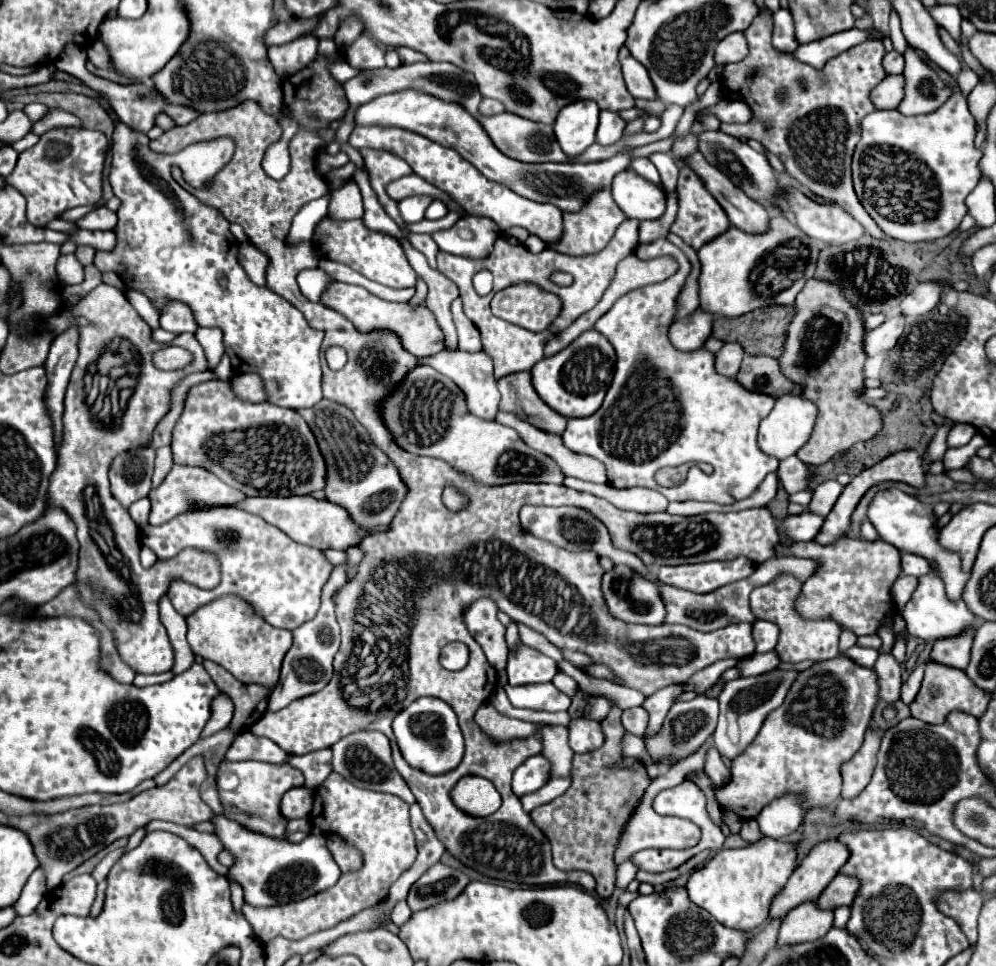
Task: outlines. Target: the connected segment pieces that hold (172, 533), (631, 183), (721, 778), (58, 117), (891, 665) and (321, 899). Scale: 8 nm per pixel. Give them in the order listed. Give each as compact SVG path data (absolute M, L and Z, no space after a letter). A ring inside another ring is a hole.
M211 508L201 512L185 512L161 526L147 526L141 530L141 540L159 560L169 560L181 550L198 548L217 556L221 566L221 582L213 590L201 590L191 584L173 582L167 596L181 616L193 614L199 606L225 596L239 594L255 606L271 626L295 630L311 620L321 604L321 590L333 572L333 564L321 550L293 542L281 530L267 524L263 518L237 508Z
M623 170L613 178L613 200L633 220L657 220L665 212L665 194L633 170Z
M715 748L709 750L707 754L707 762L705 762L705 772L707 776L715 782L715 784L723 784L727 778L729 778L729 770L727 766L721 762L721 756Z
M59 108L49 110L49 114L43 120L33 124L33 132L39 134L39 136L53 130L53 128L83 128L83 124L81 124L81 120L77 116L73 116L69 112L63 112Z
M881 654L875 664L875 674L879 682L879 698L887 704L895 704L901 698L901 666L891 654Z
M331 772L315 792L311 822L315 822L315 826L319 826L325 834L341 834L345 842L357 846L359 850L363 848L361 852L365 852L363 854L365 864L357 872L343 874L333 888L323 890L299 902L291 902L285 906L269 906L269 908L255 908L255 906L243 904L241 912L245 914L245 918L249 918L249 924L257 934L257 938L261 938L265 944L275 936L301 940L319 930L333 928L339 922L355 916L357 912L383 902L389 894L391 884L410 868L418 854L415 836L409 824L407 804L401 798L357 788L335 772ZM319 804L321 804L323 820L319 818Z

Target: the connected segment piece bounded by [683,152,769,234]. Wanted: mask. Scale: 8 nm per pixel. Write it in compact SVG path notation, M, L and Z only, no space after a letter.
M699 152L691 154L683 164L687 164L703 180L705 188L727 212L727 218L733 226L747 234L761 234L767 230L769 210L759 202L753 202L753 198L745 196L741 188L737 188L725 174L711 166Z

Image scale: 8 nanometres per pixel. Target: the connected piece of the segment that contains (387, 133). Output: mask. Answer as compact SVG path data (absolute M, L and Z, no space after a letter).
M355 126L349 144L357 150L361 148L375 148L375 150L387 150L399 158L403 158L417 176L425 178L427 182L433 182L439 190L451 196L463 210L471 216L487 216L499 224L515 224L529 234L539 236L543 242L557 242L557 238L563 232L563 220L561 210L553 204L539 204L533 200L527 200L513 190L509 190L503 184L487 180L475 166L471 166L467 160L463 160L455 150L445 148L437 142L431 142L429 138L421 134L413 134L409 130L389 130L387 126Z

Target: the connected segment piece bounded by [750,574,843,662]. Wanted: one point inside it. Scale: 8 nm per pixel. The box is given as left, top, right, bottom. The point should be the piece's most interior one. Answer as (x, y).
(800, 639)

